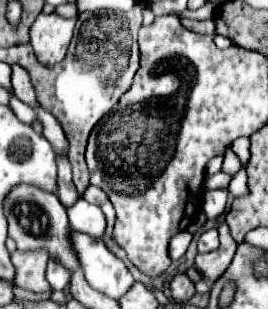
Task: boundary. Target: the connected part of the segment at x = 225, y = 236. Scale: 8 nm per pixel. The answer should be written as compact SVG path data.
M226 222L218 227L220 238L220 249L206 253L206 255L196 255L196 267L202 271L204 277L210 281L216 281L226 267L230 265L234 253L236 253L236 241L232 238L230 229Z

